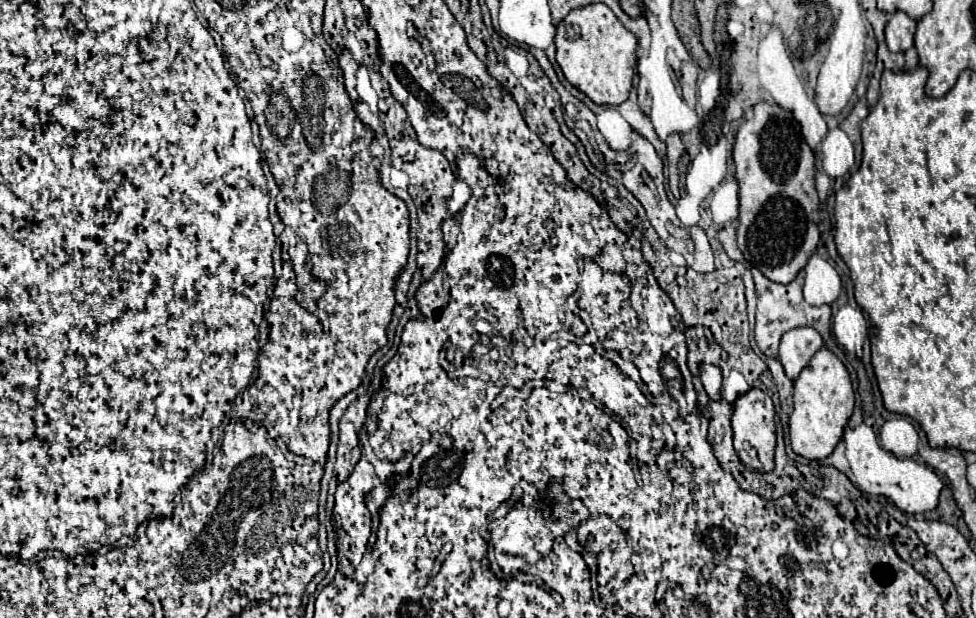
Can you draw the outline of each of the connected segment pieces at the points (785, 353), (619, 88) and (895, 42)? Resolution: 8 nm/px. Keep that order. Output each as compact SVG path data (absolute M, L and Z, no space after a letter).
M796 327L782 335L778 359L784 365L784 371L790 379L796 379L798 373L808 365L810 357L824 345L820 333L812 327Z
M592 3L572 9L556 31L556 61L564 77L598 105L620 105L626 101L632 79L636 75L636 47L638 37L630 33L604 3Z
M896 11L886 25L888 49L896 53L914 47L914 33L916 33L916 21L910 19L904 11Z

